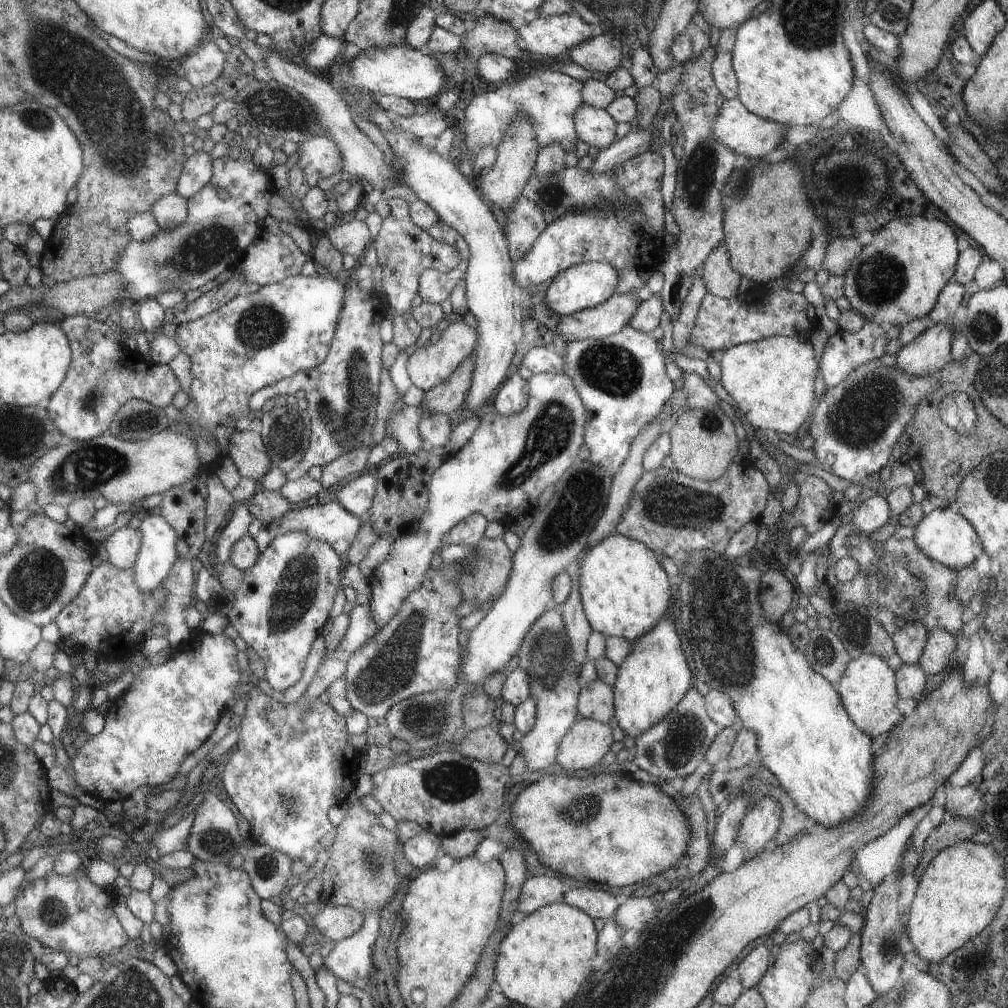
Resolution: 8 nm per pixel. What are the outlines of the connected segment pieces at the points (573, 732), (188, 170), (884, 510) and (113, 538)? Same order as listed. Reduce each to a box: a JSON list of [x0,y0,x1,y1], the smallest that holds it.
[[555,716,612,769],[177,151,215,199],[852,495,892,535],[104,525,143,569]]

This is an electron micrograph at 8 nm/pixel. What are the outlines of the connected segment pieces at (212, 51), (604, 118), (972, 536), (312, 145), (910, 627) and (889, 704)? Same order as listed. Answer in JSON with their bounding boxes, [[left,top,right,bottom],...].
[[182,40,229,87],[574,104,618,150],[913,507,983,570],[300,137,345,187],[891,622,929,664],[833,654,904,740]]

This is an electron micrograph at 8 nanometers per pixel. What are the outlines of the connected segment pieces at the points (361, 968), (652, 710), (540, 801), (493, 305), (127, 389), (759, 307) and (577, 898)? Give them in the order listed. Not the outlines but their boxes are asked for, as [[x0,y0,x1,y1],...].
[[324,912,381,989],[612,616,691,743],[510,773,691,886],[367,102,518,414],[47,315,182,441],[689,289,819,352],[561,887,619,922]]

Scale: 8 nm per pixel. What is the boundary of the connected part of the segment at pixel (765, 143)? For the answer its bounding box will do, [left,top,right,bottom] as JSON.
[711,99,790,159]

